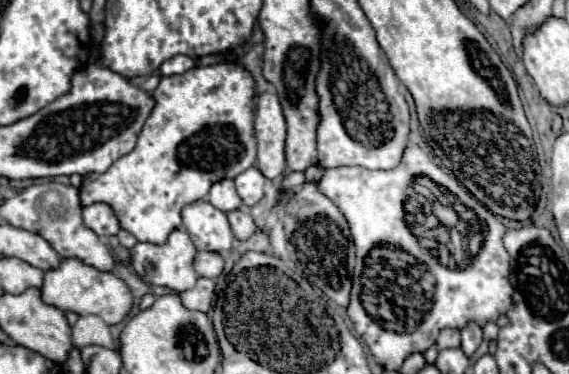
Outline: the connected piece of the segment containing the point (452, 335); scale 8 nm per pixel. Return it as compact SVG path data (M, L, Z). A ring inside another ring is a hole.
M441 329L439 337L437 337L437 347L439 349L447 349L447 347L459 347L459 331L457 329Z

